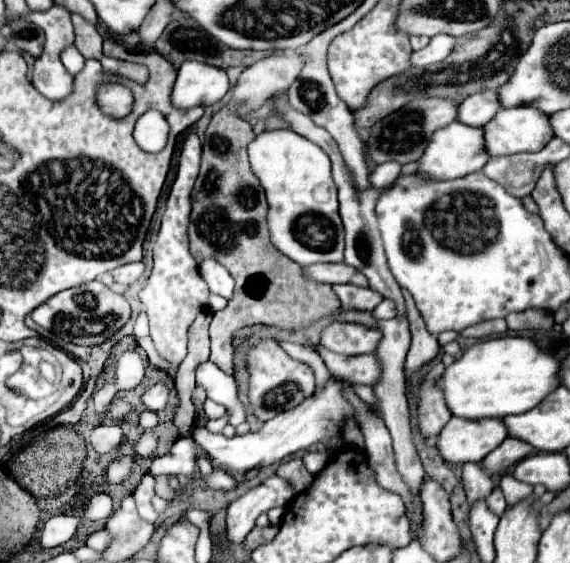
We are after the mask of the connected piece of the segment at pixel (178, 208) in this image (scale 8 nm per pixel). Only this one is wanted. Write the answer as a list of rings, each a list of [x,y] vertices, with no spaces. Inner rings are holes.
[[[189,133],[181,149],[177,179],[169,193],[161,229],[153,245],[153,271],[147,279],[147,285],[139,293],[139,299],[147,309],[151,339],[157,351],[161,353],[161,357],[173,363],[173,369],[169,371],[171,377],[175,377],[177,365],[187,355],[187,329],[197,317],[197,313],[207,307],[207,297],[209,297],[209,287],[201,279],[199,267],[193,255],[189,253],[189,237],[187,237],[189,215],[191,215],[191,189],[199,173],[199,163],[201,163],[201,141],[197,133]]]

